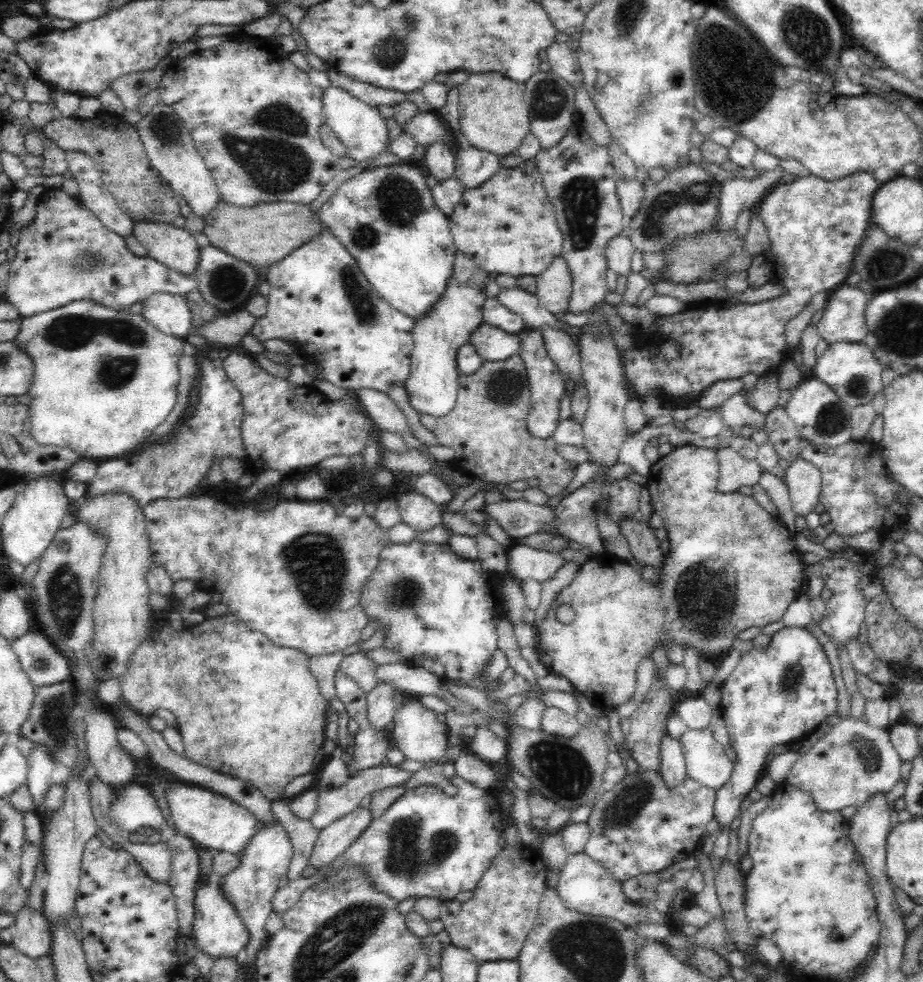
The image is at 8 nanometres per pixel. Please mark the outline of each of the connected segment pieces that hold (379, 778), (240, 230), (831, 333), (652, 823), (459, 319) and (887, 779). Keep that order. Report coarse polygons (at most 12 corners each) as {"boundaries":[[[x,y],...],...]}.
{"boundaries":[[[390,764],[359,770],[340,788],[318,791],[310,822],[320,832],[361,806],[364,796],[404,784]],[[295,202],[203,216],[209,244],[270,266],[318,236],[324,224]],[[840,284],[815,324],[828,345],[862,342],[870,296]],[[639,769],[594,800],[583,851],[620,881],[690,858],[715,788]],[[458,251],[415,322],[404,387],[418,416],[453,410],[456,352],[483,323],[490,273]],[[849,717],[800,755],[784,783],[824,812],[892,790],[888,730]]]}

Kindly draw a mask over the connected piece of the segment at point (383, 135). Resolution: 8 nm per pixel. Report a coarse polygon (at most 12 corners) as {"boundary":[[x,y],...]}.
{"boundary":[[332,86],[321,100],[327,126],[353,162],[388,146],[377,108]]}

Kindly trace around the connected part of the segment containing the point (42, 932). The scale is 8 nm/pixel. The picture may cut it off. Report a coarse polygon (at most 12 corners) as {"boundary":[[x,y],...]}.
{"boundary":[[27,900],[16,914],[11,945],[34,959],[49,954],[50,923]]}

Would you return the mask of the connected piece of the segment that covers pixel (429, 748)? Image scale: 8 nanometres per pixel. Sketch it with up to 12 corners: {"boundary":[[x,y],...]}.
{"boundary":[[418,696],[394,713],[392,746],[404,760],[447,759],[447,726]]}

